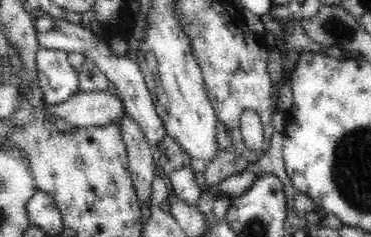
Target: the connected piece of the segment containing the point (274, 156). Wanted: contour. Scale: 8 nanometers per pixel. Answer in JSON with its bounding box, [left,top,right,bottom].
[255,132,300,208]

